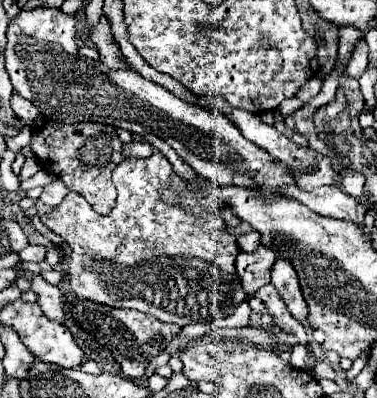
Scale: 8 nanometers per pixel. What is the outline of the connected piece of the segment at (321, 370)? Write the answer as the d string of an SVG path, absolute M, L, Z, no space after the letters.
M317 362L315 368L313 368L313 376L319 380L319 378L329 378L329 380L335 380L337 378L337 372L325 364L325 362Z

